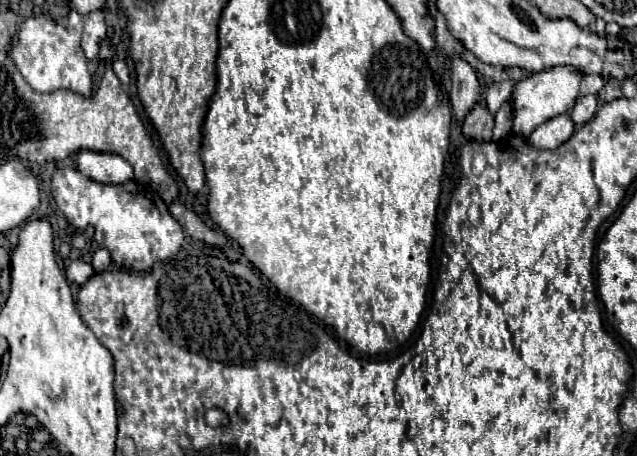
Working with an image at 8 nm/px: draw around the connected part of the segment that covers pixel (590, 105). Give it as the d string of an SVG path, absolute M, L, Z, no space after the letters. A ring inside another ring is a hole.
M585 94L575 102L575 106L571 110L571 118L575 124L585 124L587 120L591 120L595 116L595 110L597 110L597 96Z

